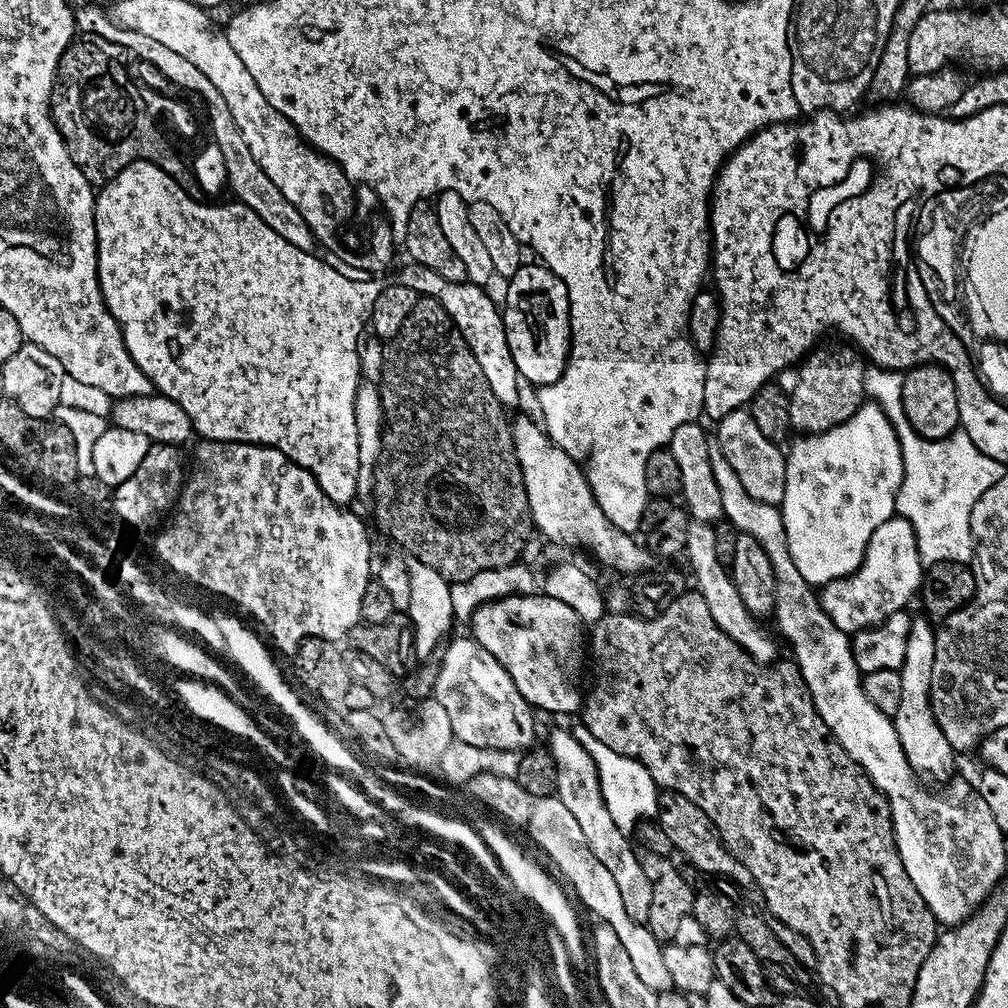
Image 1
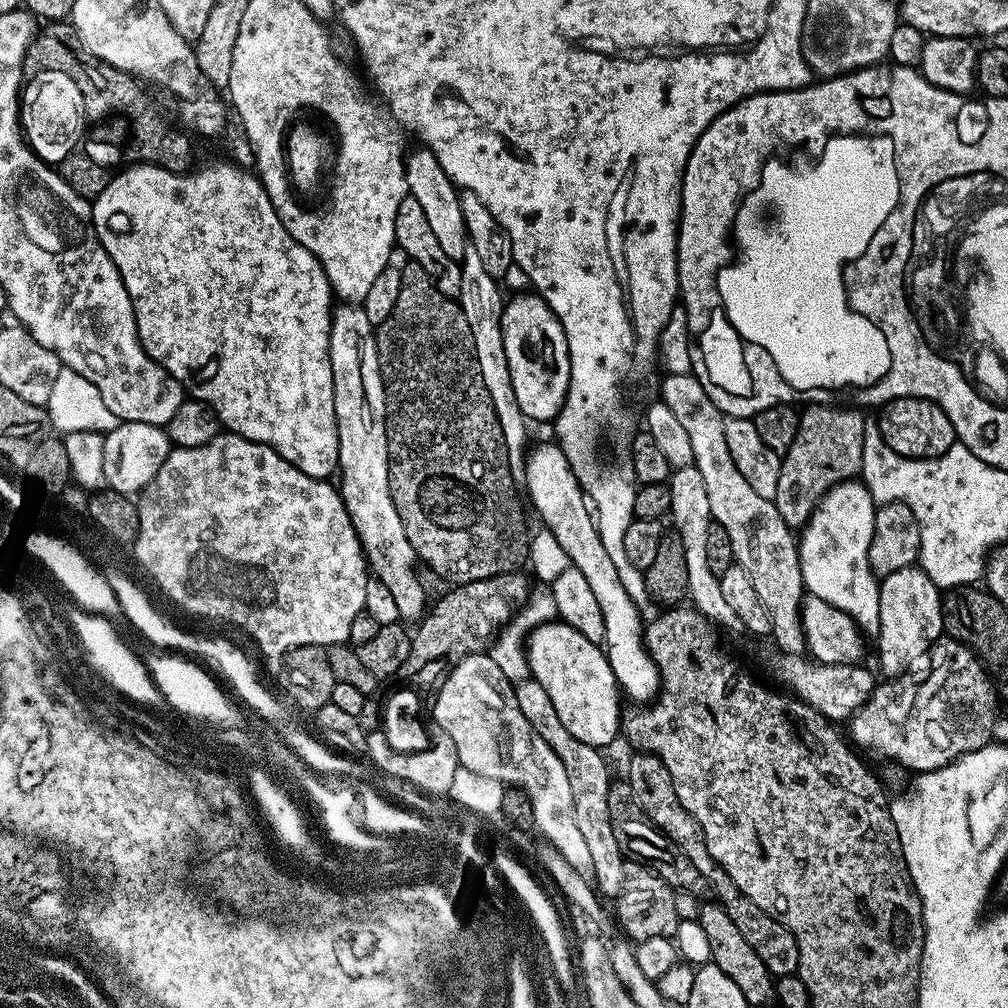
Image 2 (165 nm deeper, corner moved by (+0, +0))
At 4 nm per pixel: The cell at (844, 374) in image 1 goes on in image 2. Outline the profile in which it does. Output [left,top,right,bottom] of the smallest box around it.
[776,404,864,500]

